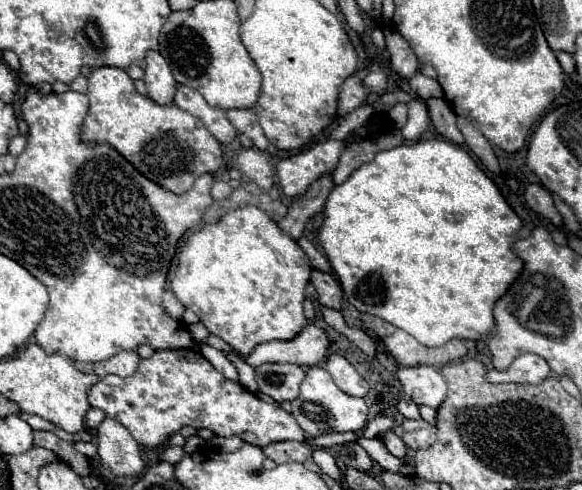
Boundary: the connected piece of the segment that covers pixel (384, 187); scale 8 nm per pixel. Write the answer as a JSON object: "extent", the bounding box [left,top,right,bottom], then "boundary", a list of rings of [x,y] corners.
{"extent":[318,140,522,346],"boundary":[[[420,140],[416,144],[402,144],[386,152],[378,152],[376,158],[370,164],[362,164],[358,170],[350,174],[350,178],[330,192],[326,204],[324,204],[324,220],[318,230],[318,240],[326,252],[328,262],[332,264],[334,274],[338,276],[346,300],[358,310],[368,312],[372,316],[378,316],[396,328],[412,334],[420,344],[424,346],[444,346],[444,342],[450,342],[452,338],[464,338],[464,340],[476,340],[490,332],[494,320],[492,320],[492,308],[494,302],[508,290],[508,286],[516,280],[516,276],[522,270],[522,260],[510,250],[512,242],[516,240],[516,232],[520,230],[522,222],[514,214],[514,210],[508,206],[504,196],[500,194],[498,186],[478,168],[474,158],[462,150],[460,146],[448,142],[448,140]]]}

